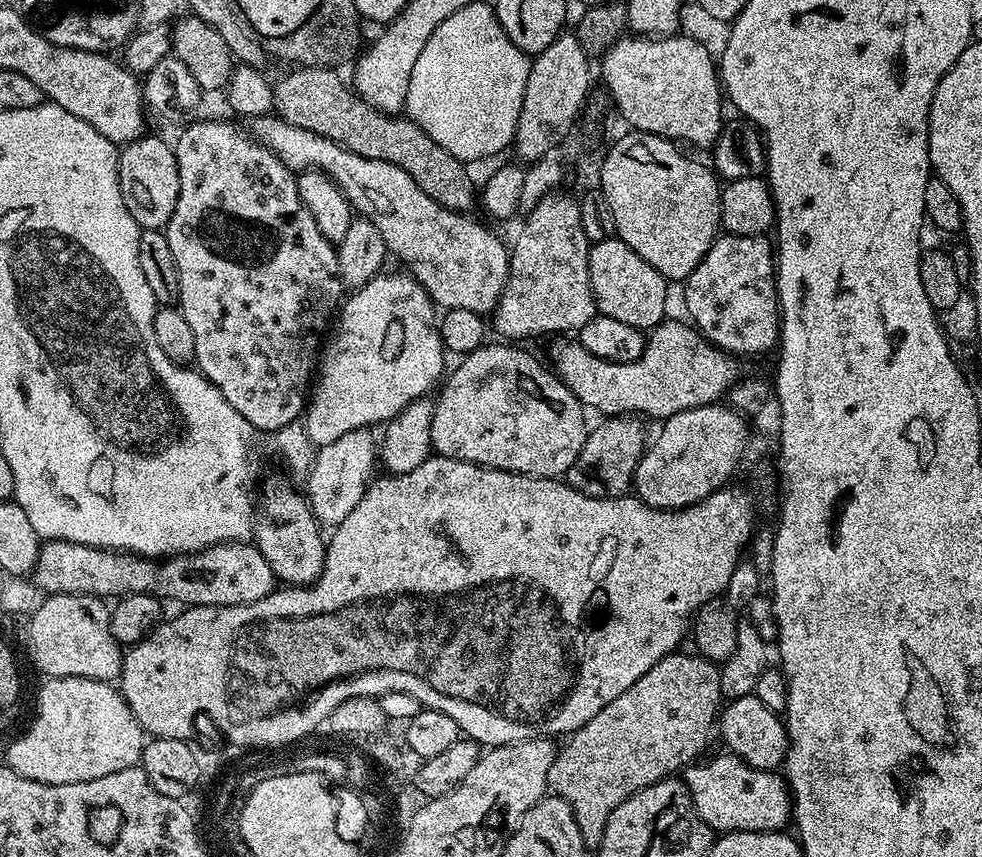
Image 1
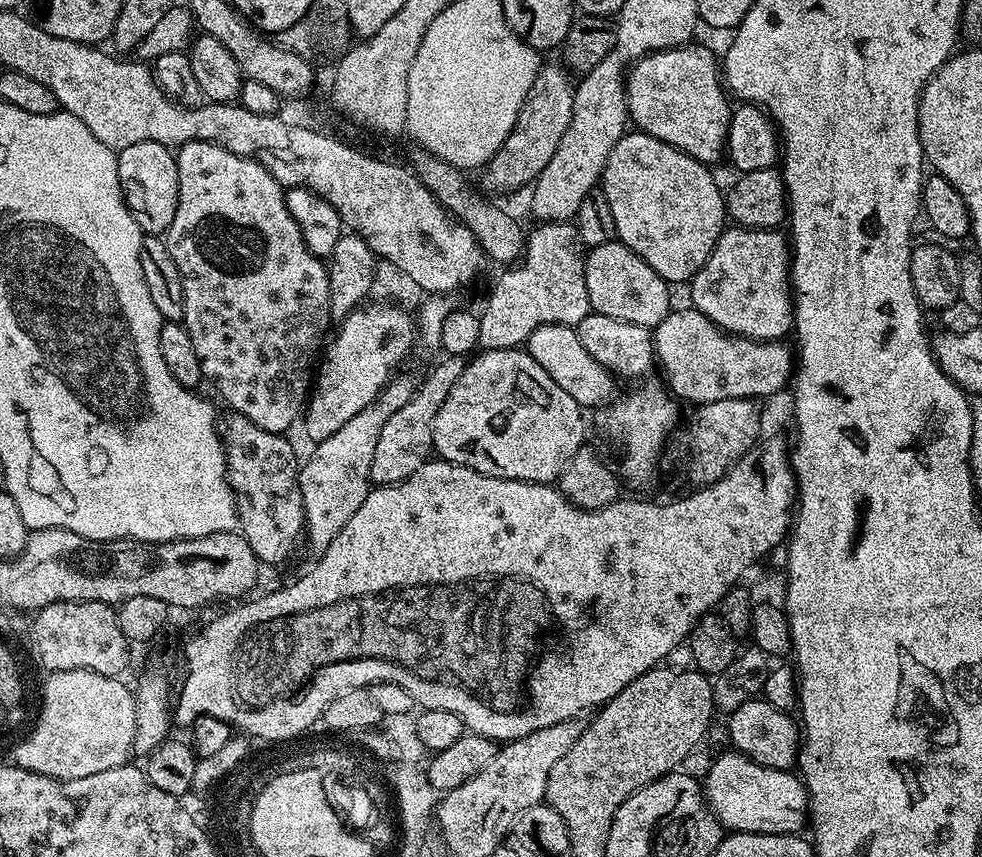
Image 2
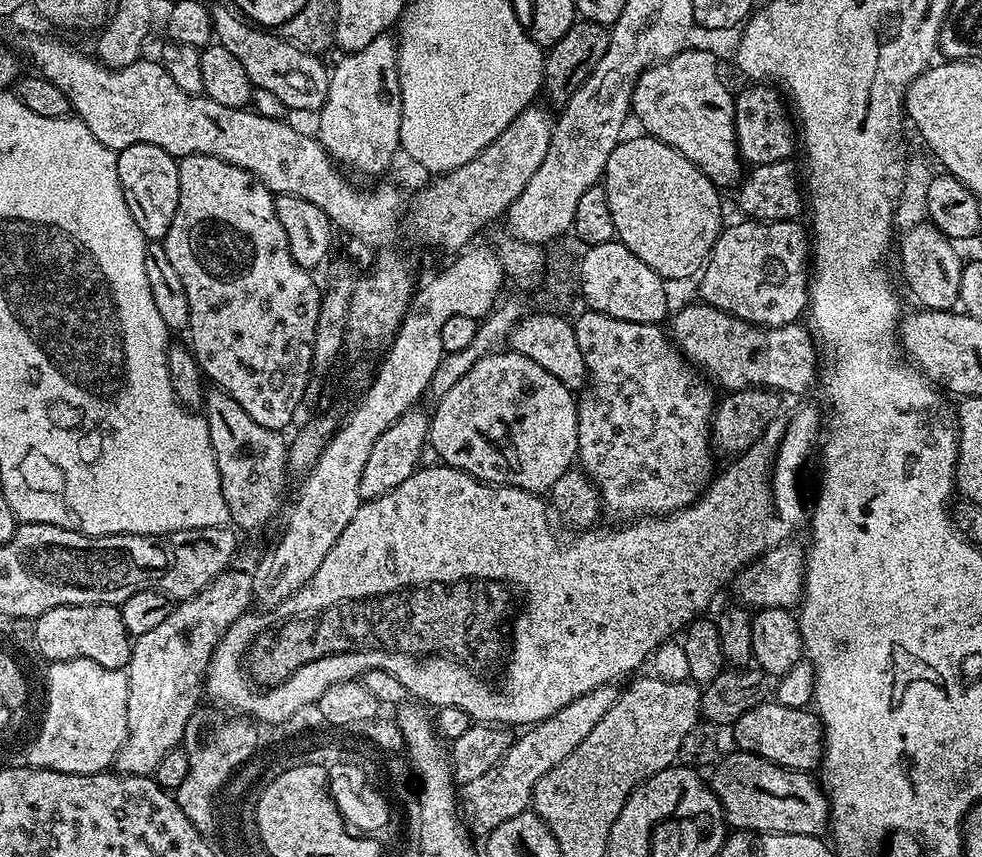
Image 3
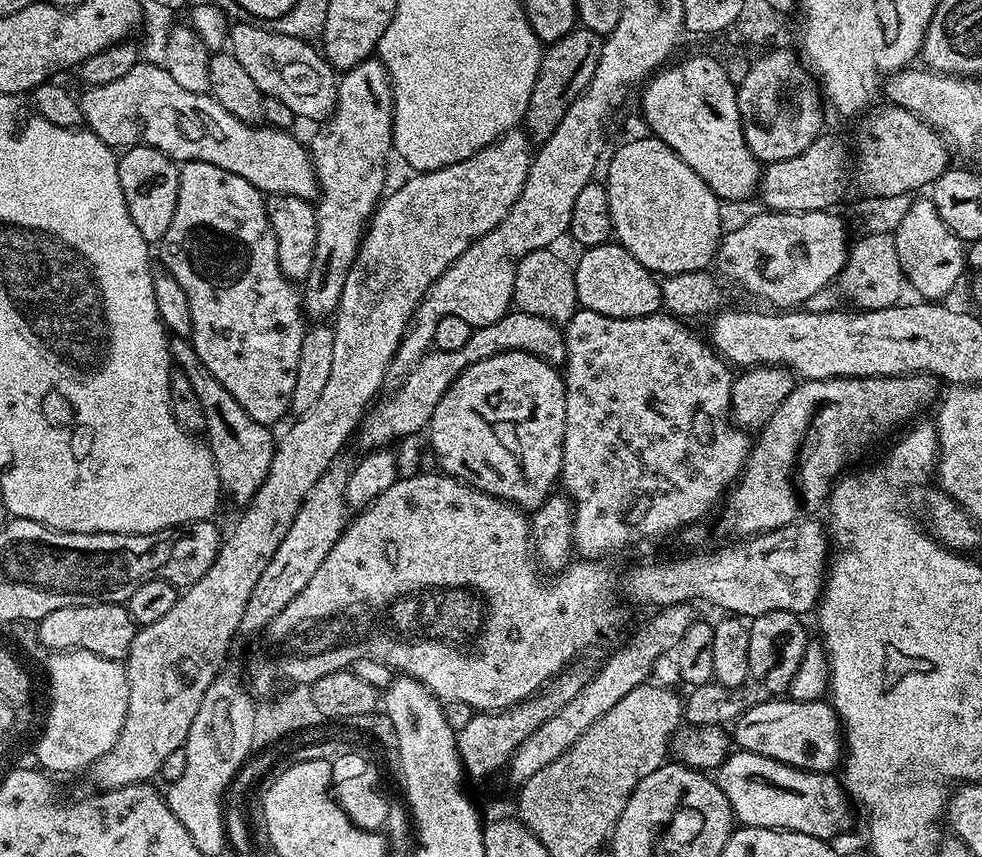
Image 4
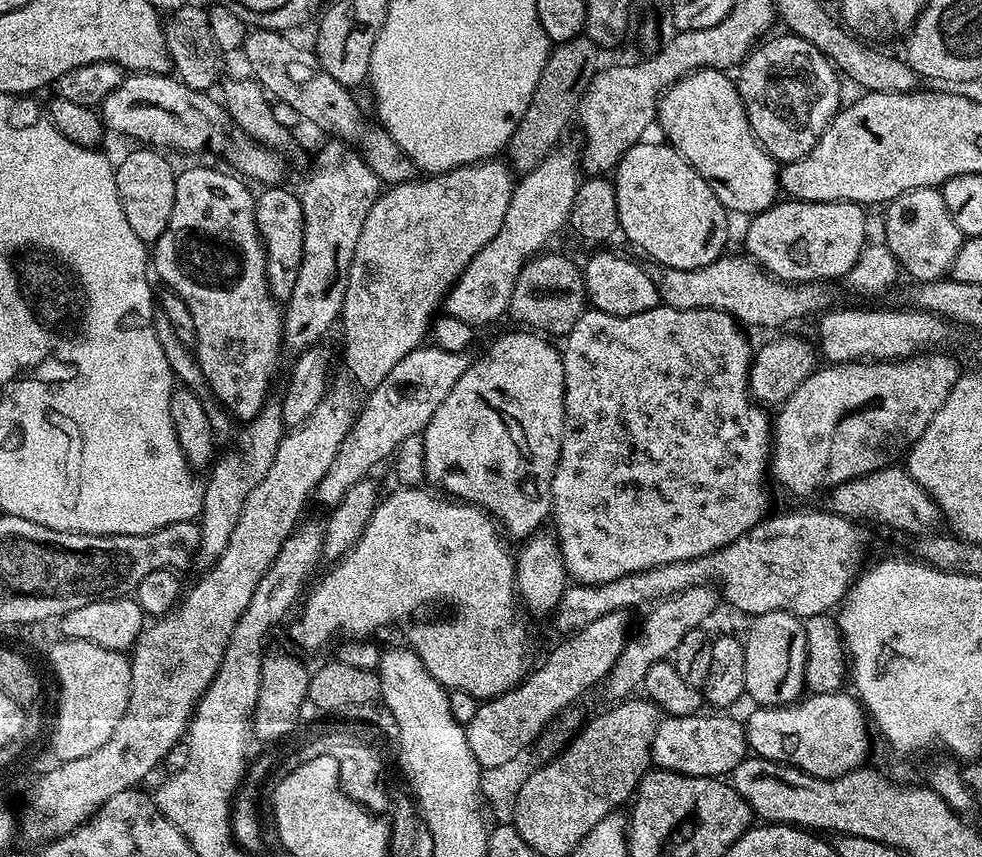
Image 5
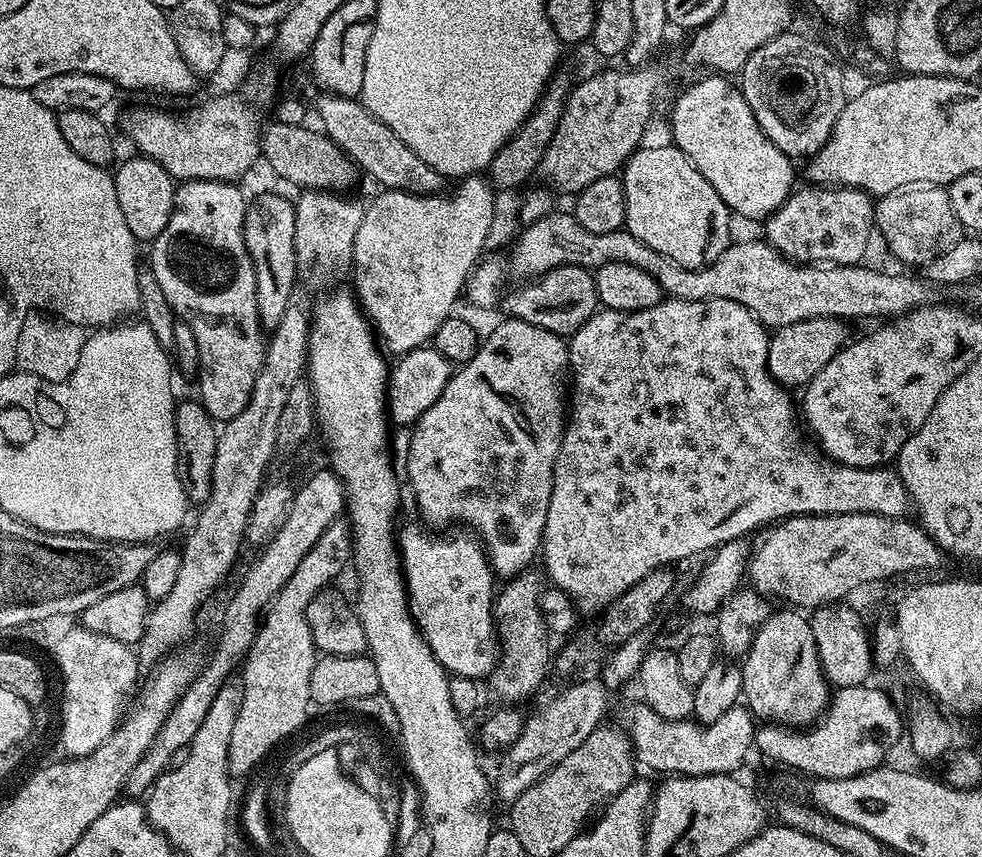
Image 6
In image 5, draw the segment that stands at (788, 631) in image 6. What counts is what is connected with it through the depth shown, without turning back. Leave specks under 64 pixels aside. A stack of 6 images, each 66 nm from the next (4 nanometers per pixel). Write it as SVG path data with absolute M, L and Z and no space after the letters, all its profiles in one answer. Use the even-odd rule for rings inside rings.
M771 612L751 617L748 636L743 637L746 650L746 696L756 706L779 706L799 701L805 695L806 630L804 620L792 612Z

